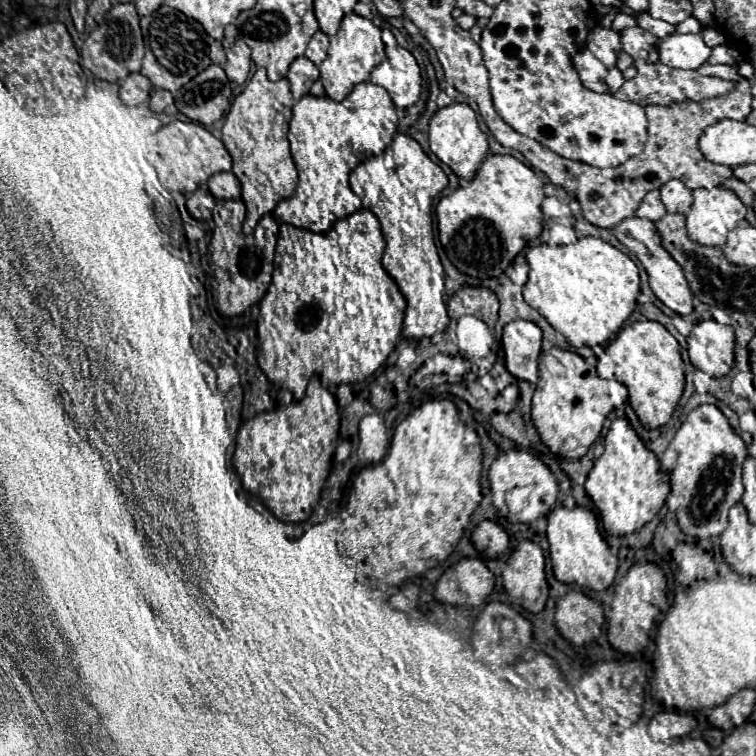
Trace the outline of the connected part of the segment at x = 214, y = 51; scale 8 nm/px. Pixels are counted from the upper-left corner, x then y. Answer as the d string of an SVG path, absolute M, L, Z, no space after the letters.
M211 41L211 47L209 47L209 49L211 49L211 51L209 51L211 61L213 61L215 65L223 65L223 63L225 63L225 51L223 51L221 43L219 43L219 41Z

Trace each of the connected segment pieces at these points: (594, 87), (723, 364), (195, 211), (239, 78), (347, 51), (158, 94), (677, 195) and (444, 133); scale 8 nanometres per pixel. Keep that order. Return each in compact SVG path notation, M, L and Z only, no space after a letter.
M587 47L579 49L573 55L573 65L587 89L595 93L607 93L607 85L603 83L603 79L607 77L607 67Z
M713 319L697 323L687 339L691 363L709 377L725 377L731 371L735 361L733 349L733 329L729 325L719 325Z
M206 186L199 187L187 197L186 200L188 212L197 220L210 220L215 206L216 199L212 196Z
M237 39L235 45L227 51L227 63L223 65L229 81L235 81L239 85L243 85L249 77L251 71L251 49Z
M349 13L341 21L341 29L335 37L331 37L331 47L327 51L327 59L319 65L321 69L321 83L325 93L333 101L343 101L355 85L369 81L371 71L385 59L385 47L381 41L381 29L373 25L369 19Z
M153 89L153 91L151 91L151 103L149 103L151 111L161 113L167 105L173 105L173 97L171 97L171 93L165 91L165 89Z
M681 179L667 181L661 187L661 201L665 203L669 213L687 213L693 203L691 189L687 189Z
M455 103L455 105L443 107L433 115L429 123L429 147L439 157L439 161L443 161L457 177L467 181L473 179L479 165L489 153L487 135L479 129L477 115L467 103Z

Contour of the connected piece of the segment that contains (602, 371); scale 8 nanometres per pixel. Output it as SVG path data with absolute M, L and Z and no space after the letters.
M637 321L623 327L599 357L597 375L615 379L629 389L629 403L645 429L665 425L685 387L685 363L677 339L657 321Z

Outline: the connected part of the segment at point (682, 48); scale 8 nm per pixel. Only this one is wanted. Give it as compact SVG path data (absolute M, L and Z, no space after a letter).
M671 33L661 39L657 37L655 49L659 51L659 61L663 65L677 69L697 69L711 55L711 49L703 43L699 33L697 35Z

